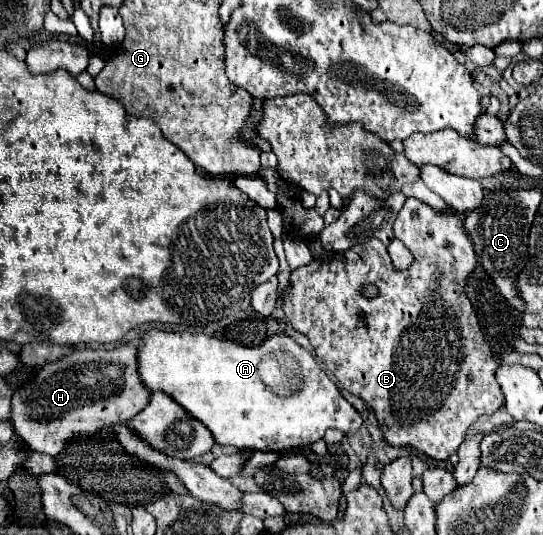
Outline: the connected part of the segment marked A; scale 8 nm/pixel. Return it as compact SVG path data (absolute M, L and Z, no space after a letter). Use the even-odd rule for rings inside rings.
M151 328L141 334L137 348L139 376L143 386L147 386L151 392L165 392L175 402L179 402L187 414L209 428L215 442L221 446L229 444L237 450L247 448L261 452L281 452L309 446L321 440L327 428L353 434L363 424L361 414L341 396L337 386L321 370L315 358L287 334L275 334L259 346L243 346L231 340L207 336L203 332L163 332Z

